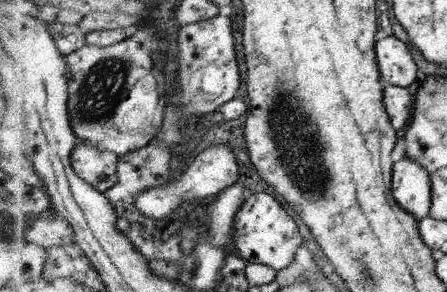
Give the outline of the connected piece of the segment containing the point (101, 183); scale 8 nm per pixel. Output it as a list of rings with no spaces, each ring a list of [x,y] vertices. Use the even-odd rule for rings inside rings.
[[[80,142],[73,152],[73,165],[78,176],[92,183],[94,188],[103,193],[107,193],[117,183],[120,159],[121,157],[114,151],[105,151],[99,146],[84,142]]]

